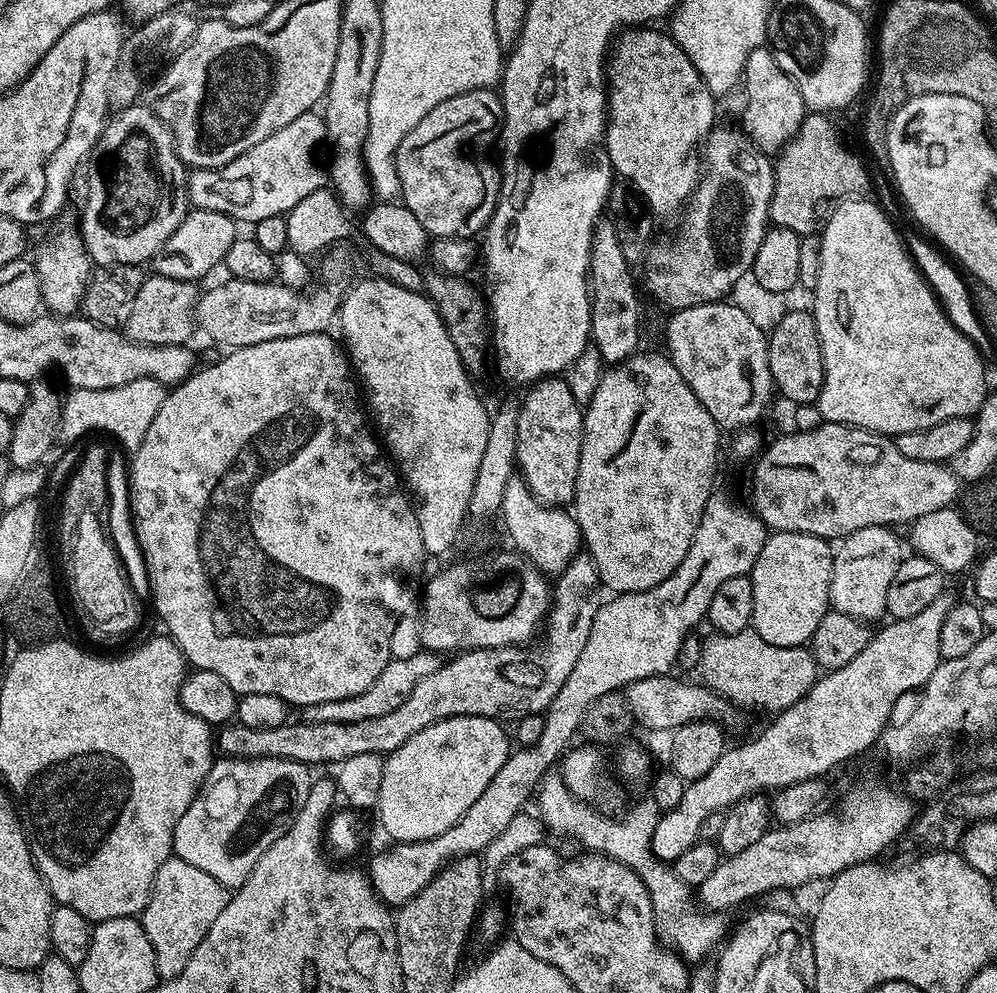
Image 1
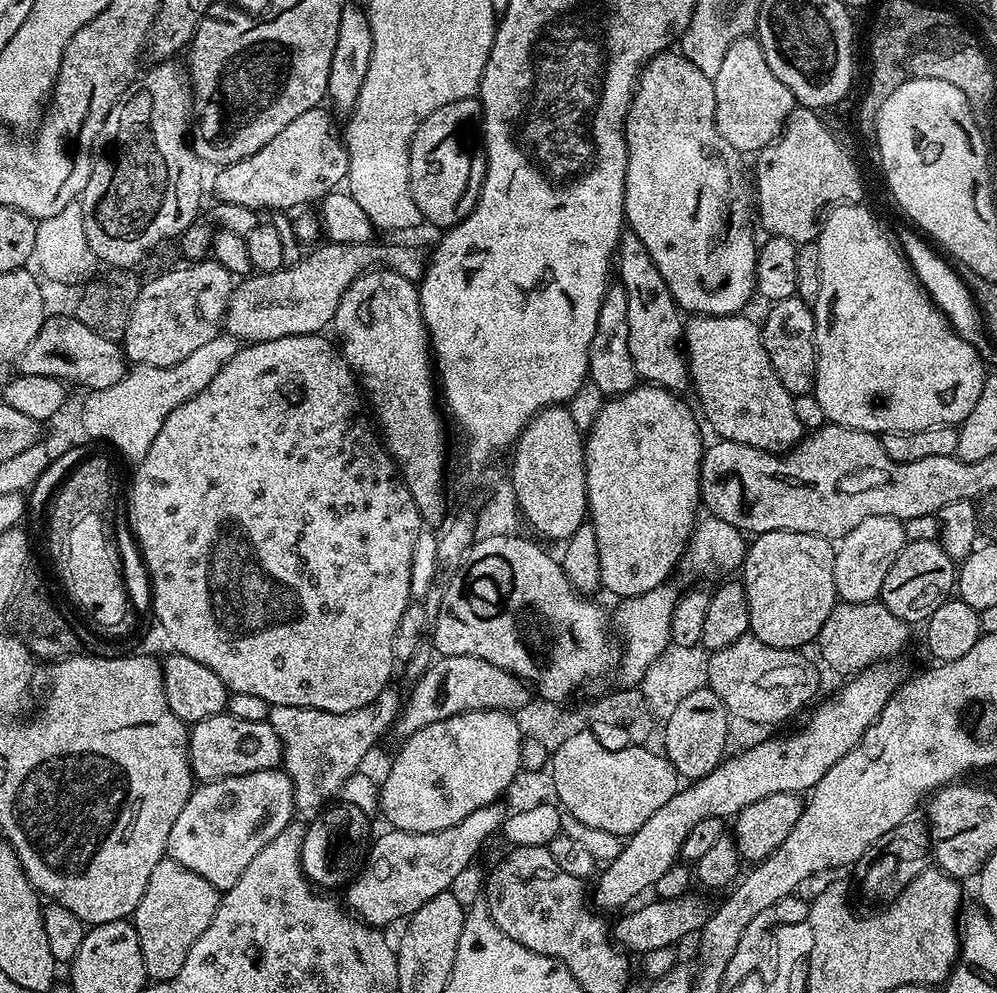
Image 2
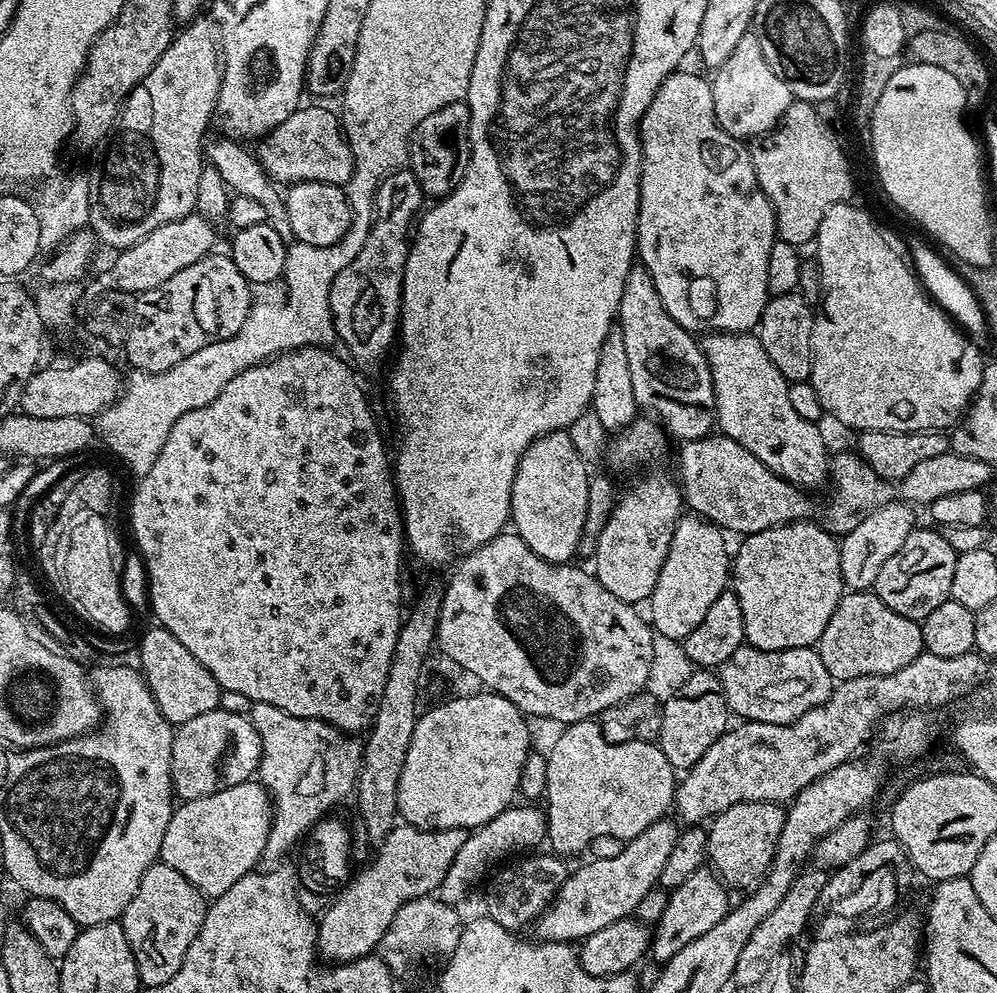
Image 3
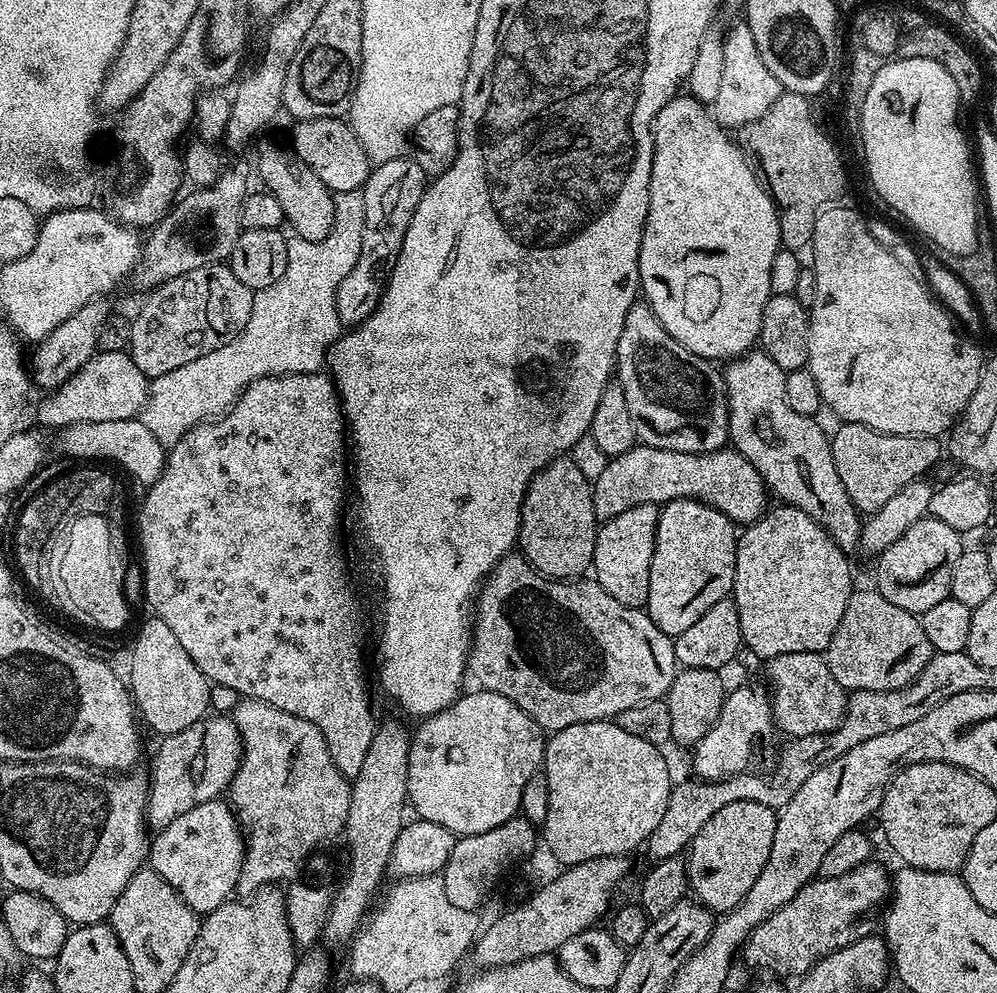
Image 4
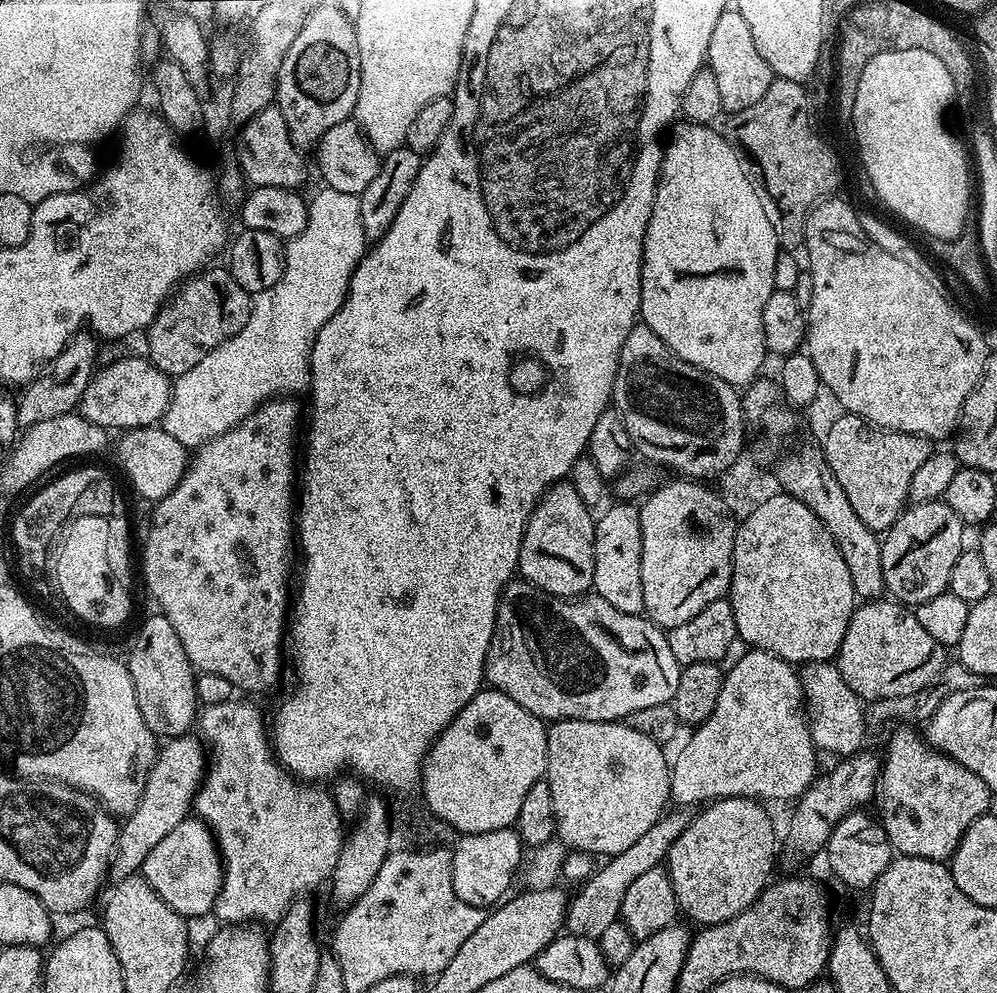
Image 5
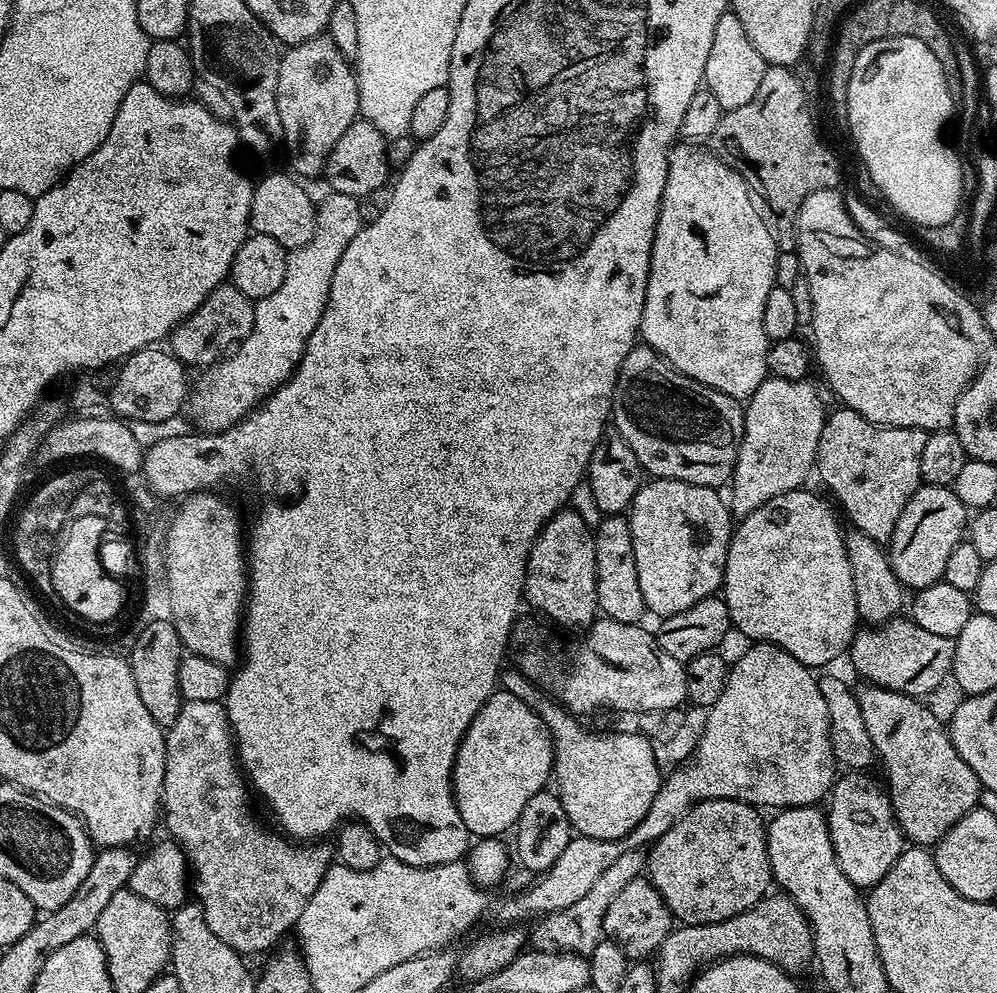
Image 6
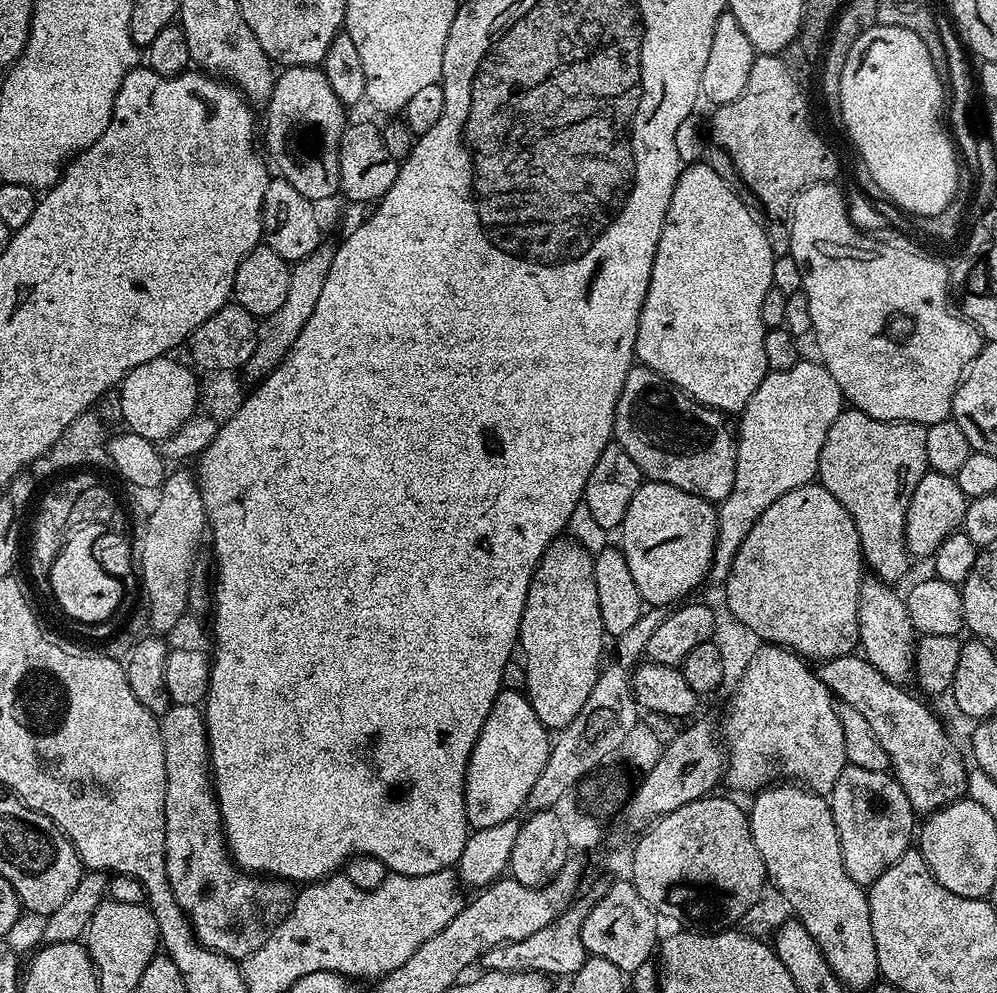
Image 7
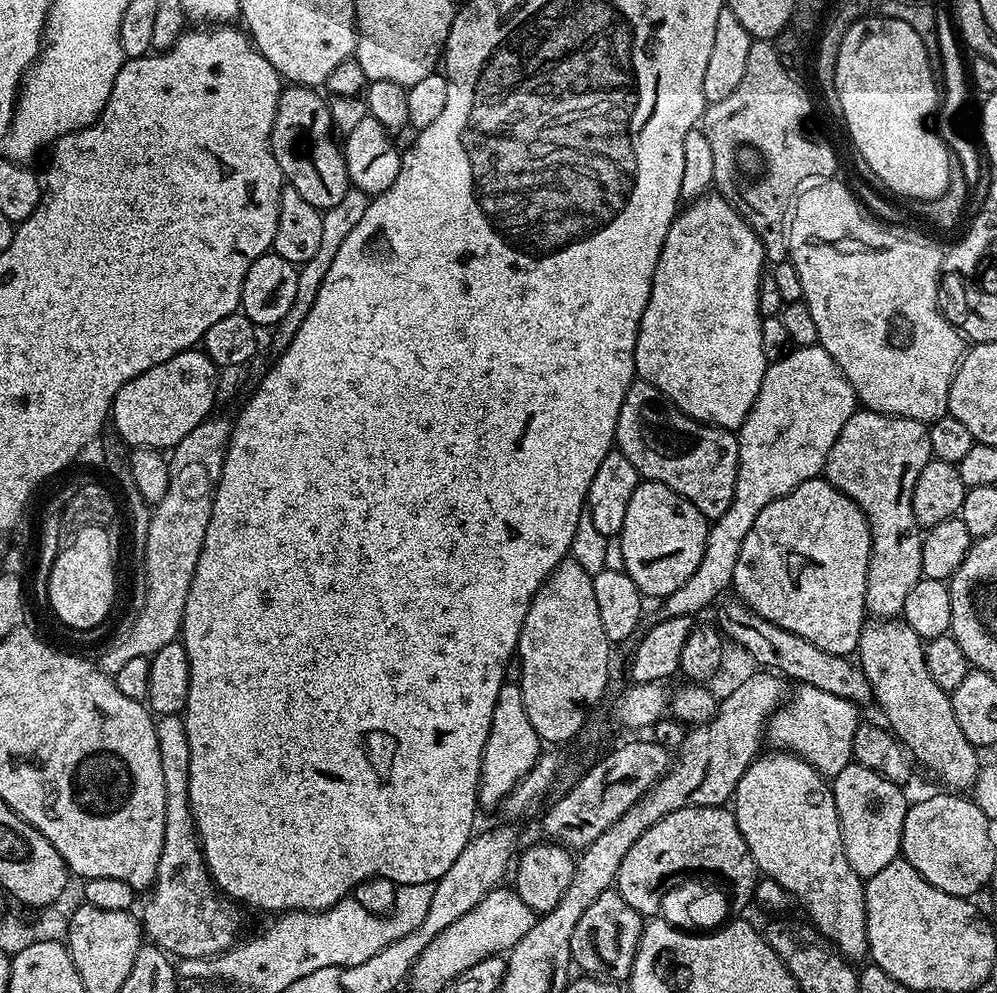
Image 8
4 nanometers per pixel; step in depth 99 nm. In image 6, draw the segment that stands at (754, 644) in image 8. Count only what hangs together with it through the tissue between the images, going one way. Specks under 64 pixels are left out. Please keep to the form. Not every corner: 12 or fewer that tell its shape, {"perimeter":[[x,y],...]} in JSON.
{"perimeter":[[865,683],[900,831],[934,846],[980,779],[923,699]]}

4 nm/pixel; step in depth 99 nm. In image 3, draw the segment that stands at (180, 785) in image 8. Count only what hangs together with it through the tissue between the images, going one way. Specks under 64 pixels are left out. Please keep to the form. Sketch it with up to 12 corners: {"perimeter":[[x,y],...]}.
{"perimeter":[[253,704],[280,862],[353,795],[362,744]]}

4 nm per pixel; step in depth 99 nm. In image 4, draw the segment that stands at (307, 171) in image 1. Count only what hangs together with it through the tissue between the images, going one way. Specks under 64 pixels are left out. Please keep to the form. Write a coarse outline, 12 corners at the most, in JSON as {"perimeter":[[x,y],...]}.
{"perimeter":[[339,116],[296,120],[291,151],[332,193],[355,192],[370,161]]}

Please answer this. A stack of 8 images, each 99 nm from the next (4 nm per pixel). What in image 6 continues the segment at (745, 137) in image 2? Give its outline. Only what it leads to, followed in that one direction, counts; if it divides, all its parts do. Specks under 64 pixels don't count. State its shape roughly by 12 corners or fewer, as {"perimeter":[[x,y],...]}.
{"perimeter":[[731,10],[714,26],[703,87],[725,112],[758,94],[765,67]]}

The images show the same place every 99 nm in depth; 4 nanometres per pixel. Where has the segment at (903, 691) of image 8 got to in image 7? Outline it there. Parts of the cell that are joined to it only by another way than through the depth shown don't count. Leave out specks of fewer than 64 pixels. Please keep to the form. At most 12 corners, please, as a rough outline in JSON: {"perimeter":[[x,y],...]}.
{"perimeter":[[861,579],[858,648],[890,682],[914,676],[905,597]]}

